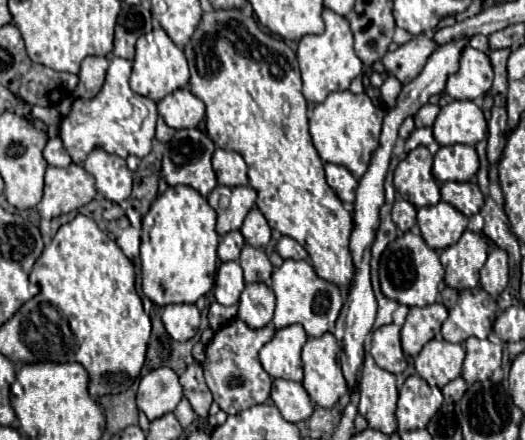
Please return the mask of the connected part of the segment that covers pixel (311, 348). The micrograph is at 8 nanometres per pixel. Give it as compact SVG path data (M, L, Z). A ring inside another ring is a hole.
M331 333L309 339L303 345L303 387L309 393L311 401L319 407L333 407L343 397L343 393L347 393L347 383L337 357L339 345Z

